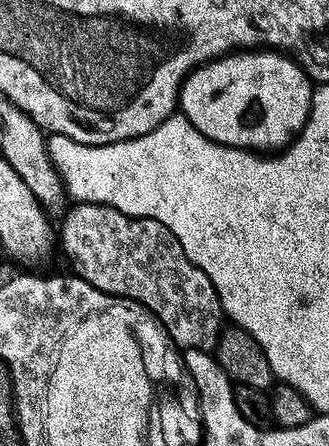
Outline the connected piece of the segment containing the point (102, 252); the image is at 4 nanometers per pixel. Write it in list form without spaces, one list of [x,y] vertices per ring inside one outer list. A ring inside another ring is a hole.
[[[76,203],[63,220],[63,229],[57,236],[63,239],[67,256],[75,260],[77,274],[97,290],[110,296],[120,296],[132,304],[140,304],[159,321],[162,331],[179,350],[201,350],[210,353],[219,343],[219,334],[225,327],[225,313],[213,282],[181,250],[181,242],[153,218],[121,214],[112,204]]]

